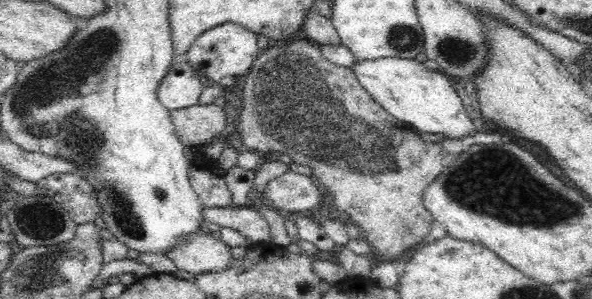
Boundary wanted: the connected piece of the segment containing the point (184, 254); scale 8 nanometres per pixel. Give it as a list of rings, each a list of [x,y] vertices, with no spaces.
[[[195,232],[186,235],[184,244],[171,246],[165,254],[181,271],[188,271],[192,274],[203,275],[210,271],[220,272],[230,266],[232,256],[231,248],[225,244],[217,235]]]

